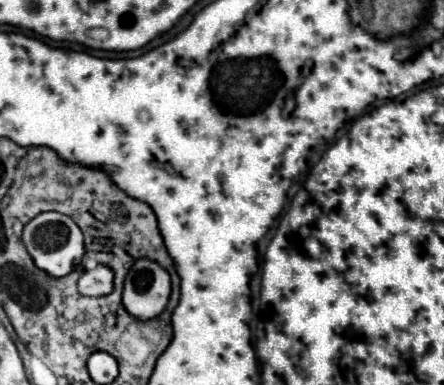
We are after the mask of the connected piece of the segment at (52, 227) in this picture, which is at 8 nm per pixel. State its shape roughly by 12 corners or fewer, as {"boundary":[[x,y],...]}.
{"boundary":[[42,212],[24,226],[34,264],[56,278],[84,256],[78,224]]}

